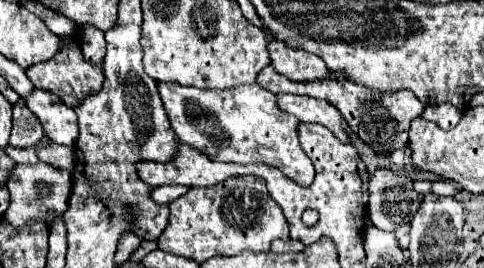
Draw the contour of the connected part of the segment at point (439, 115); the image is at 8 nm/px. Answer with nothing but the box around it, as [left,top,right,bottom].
[257,65,461,155]

